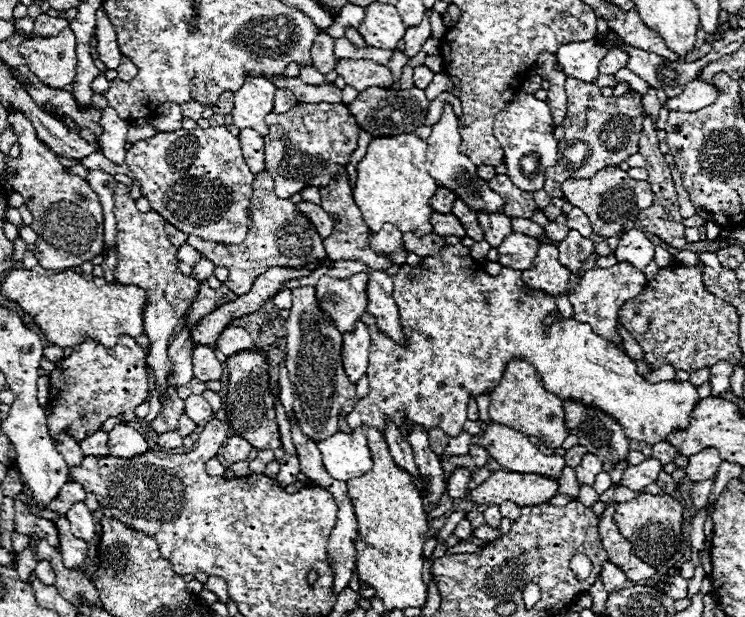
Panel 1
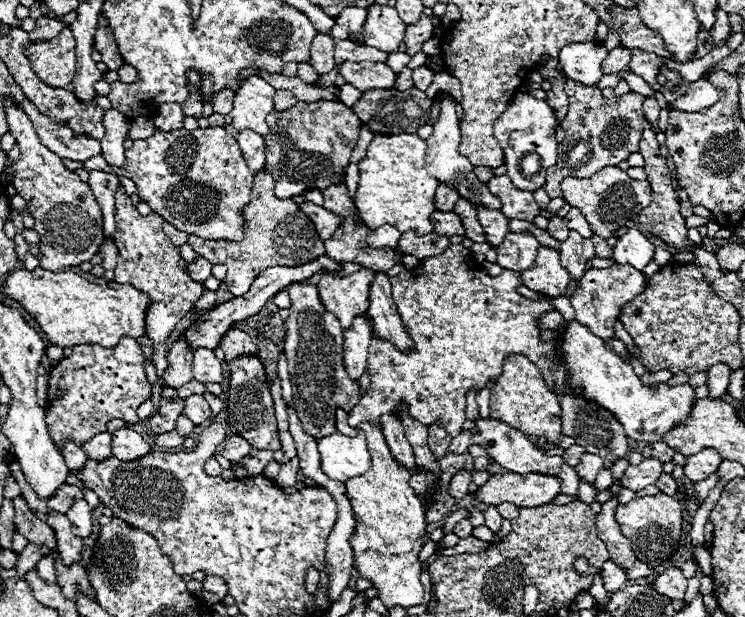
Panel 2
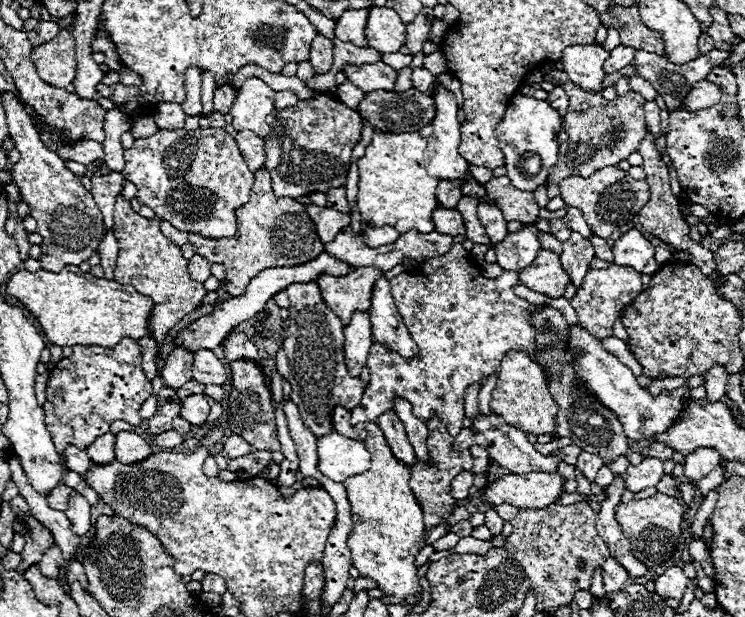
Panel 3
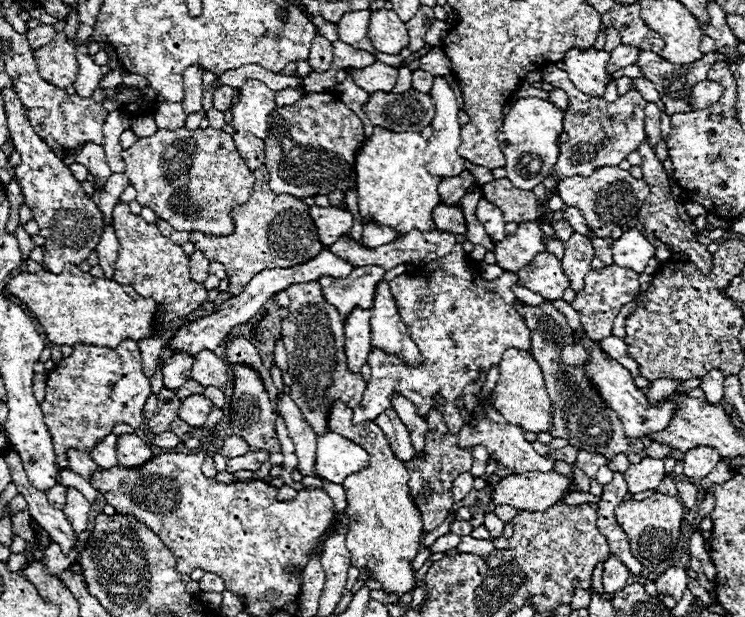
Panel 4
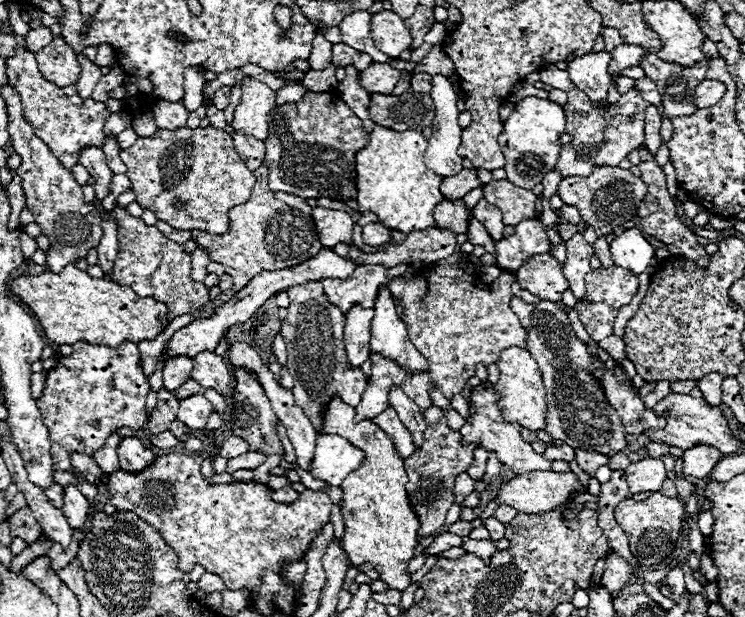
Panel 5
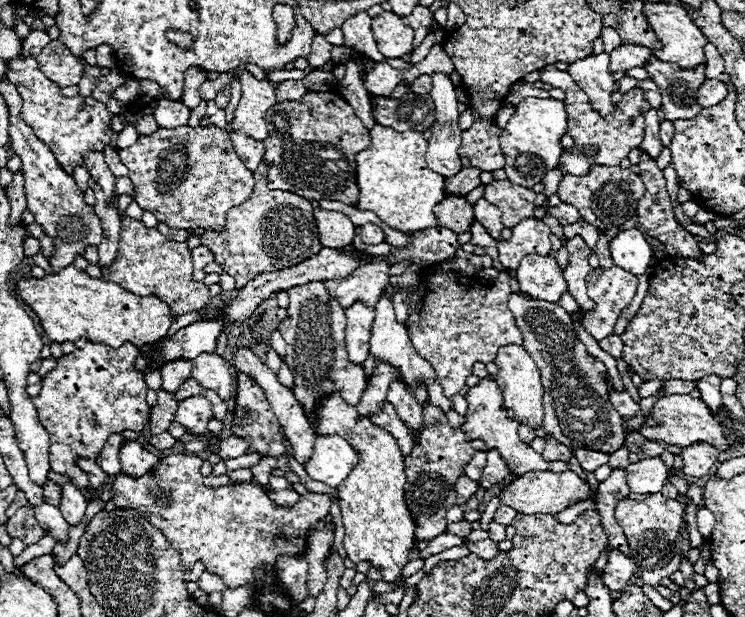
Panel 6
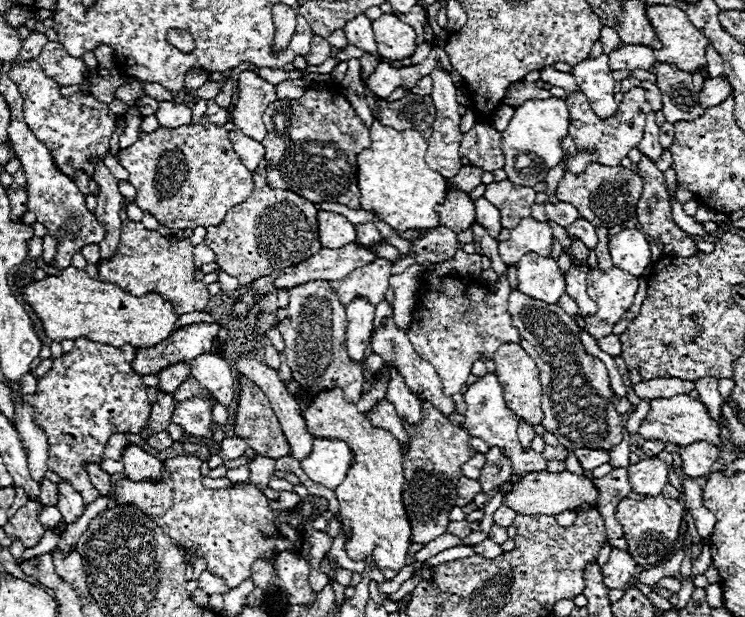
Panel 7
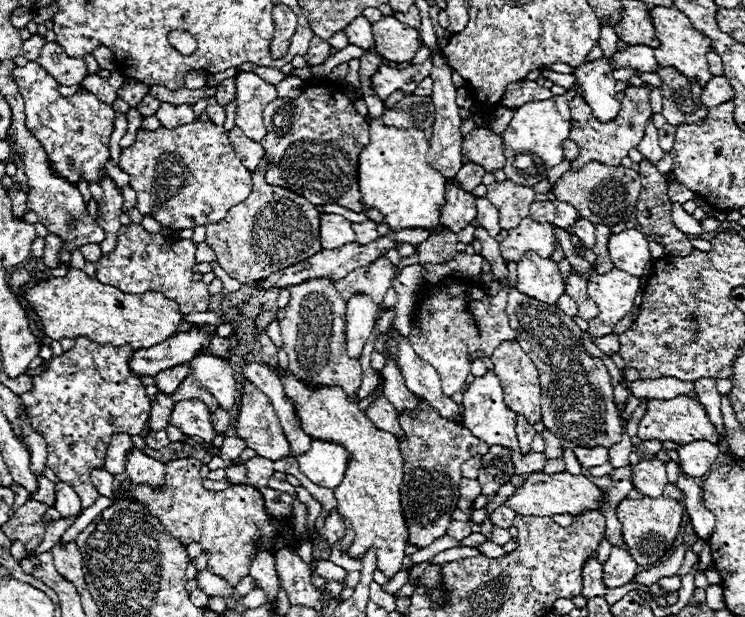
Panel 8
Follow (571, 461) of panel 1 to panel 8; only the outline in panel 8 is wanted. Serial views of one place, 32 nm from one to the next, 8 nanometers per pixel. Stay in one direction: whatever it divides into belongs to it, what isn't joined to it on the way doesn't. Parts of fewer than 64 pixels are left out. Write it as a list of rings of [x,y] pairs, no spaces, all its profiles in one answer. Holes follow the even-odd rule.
[[[544,430],[544,442],[546,442],[546,450],[544,450],[544,456],[550,460],[550,458],[562,458],[564,456],[564,448],[562,444],[558,442],[558,438],[550,432],[550,430]]]

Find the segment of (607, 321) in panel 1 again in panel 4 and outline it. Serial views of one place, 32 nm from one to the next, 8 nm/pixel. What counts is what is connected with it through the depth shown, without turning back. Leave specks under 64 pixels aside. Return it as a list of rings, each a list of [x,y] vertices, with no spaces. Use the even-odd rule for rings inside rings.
[[[608,266],[608,268],[598,268],[598,270],[590,270],[584,278],[584,290],[576,294],[572,306],[580,316],[582,328],[586,330],[586,334],[590,334],[590,338],[602,340],[612,336],[612,324],[614,318],[618,316],[620,308],[628,302],[632,302],[640,292],[640,282],[638,282],[638,272],[630,270],[630,268],[620,268],[620,266]]]

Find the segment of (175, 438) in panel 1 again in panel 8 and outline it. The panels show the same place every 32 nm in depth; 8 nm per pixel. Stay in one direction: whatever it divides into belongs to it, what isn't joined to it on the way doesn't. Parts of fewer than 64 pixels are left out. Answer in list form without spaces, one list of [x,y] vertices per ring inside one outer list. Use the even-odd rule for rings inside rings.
[[[160,430],[160,432],[150,432],[150,434],[146,436],[146,444],[148,444],[150,448],[154,448],[154,450],[162,450],[162,448],[166,448],[166,446],[170,444],[166,430]]]

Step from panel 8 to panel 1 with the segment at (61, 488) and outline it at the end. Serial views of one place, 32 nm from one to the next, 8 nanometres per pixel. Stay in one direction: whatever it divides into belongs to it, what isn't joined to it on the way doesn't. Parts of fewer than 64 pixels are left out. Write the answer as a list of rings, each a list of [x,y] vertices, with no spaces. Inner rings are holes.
[[[84,502],[74,504],[74,506],[66,512],[66,518],[68,518],[70,526],[72,526],[72,534],[76,534],[78,538],[90,542],[90,540],[96,536],[94,516],[88,512],[88,508],[86,508]]]

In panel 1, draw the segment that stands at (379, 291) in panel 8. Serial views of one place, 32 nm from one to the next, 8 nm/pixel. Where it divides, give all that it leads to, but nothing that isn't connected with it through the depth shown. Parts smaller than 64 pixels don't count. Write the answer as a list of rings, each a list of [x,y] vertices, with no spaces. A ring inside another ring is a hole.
[[[354,274],[350,280],[336,280],[330,276],[322,276],[318,280],[318,284],[314,286],[316,302],[318,302],[320,310],[334,320],[336,328],[342,334],[352,332],[356,328],[356,322],[362,316],[362,312],[366,312],[366,280],[368,280],[366,274]]]

